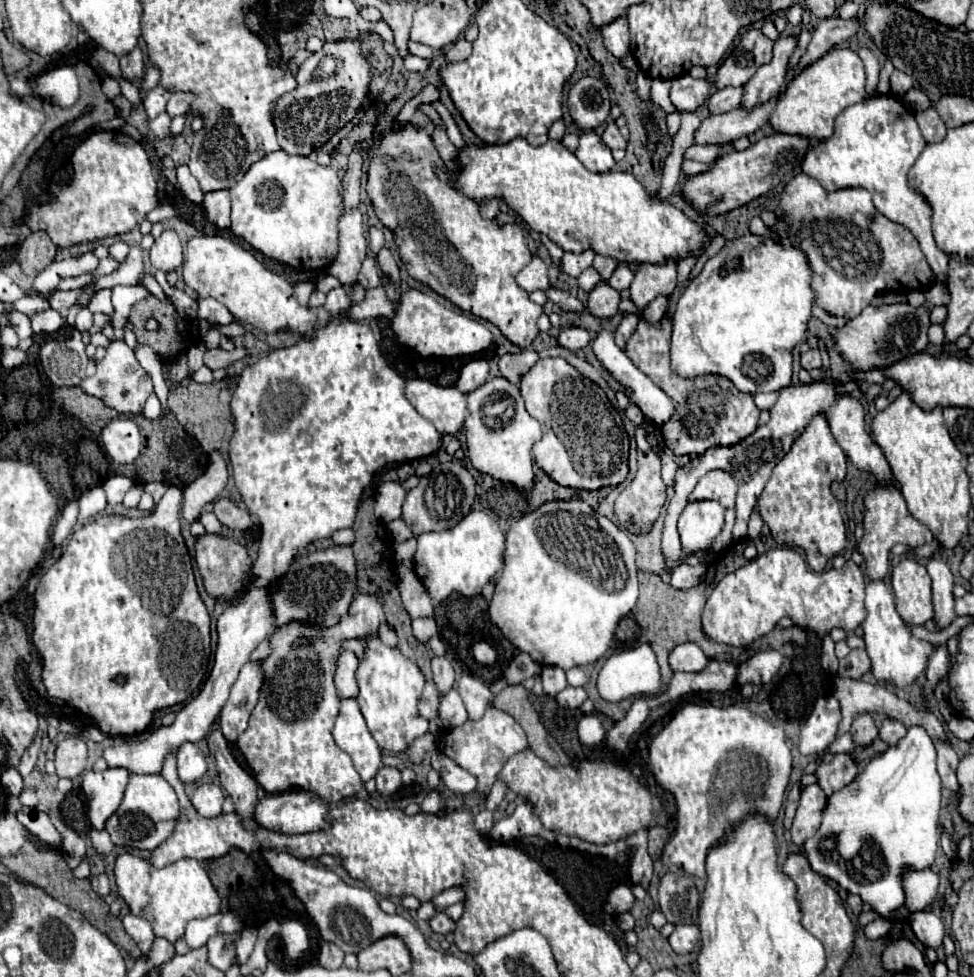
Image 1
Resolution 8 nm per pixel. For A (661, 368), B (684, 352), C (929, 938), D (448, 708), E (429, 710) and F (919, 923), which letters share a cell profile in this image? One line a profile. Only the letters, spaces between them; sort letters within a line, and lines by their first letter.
A
B
C F
D
E

